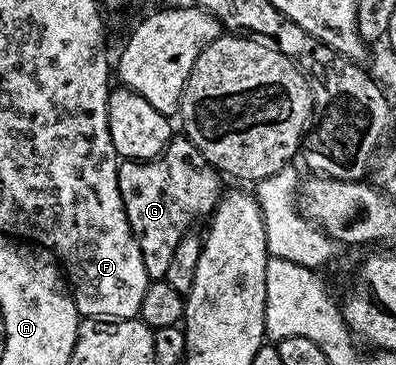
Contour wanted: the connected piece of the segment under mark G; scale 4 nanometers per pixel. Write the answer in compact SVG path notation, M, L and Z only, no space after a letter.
M174 136L165 145L165 151L157 155L155 160L125 160L117 167L119 176L119 196L123 200L123 208L127 212L127 220L131 224L131 232L139 244L139 252L143 252L143 268L147 268L147 276L151 280L164 279L167 264L171 264L171 255L183 236L194 229L193 222L208 219L217 209L223 197L221 190L222 175L195 148L190 138Z

